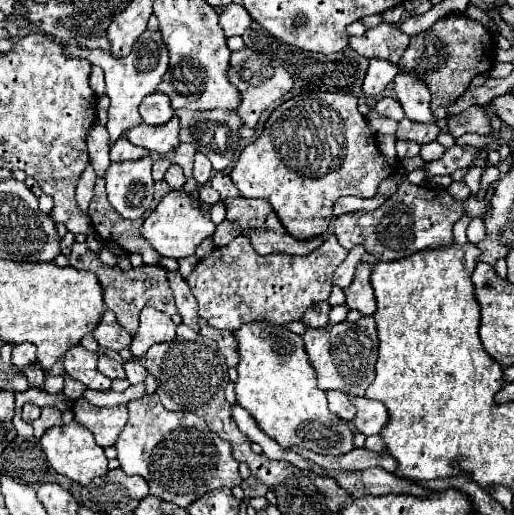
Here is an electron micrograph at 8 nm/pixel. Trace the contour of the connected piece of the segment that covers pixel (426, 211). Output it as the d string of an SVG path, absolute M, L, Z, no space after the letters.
M393 173L391 177L397 181L397 193L391 195L379 209L345 213L345 215L339 215L333 219L333 227L335 227L333 233L345 249L363 245L379 261L397 261L397 259L405 259L417 251L451 247L453 223L463 213L467 213L471 217L481 217L485 211L485 205L487 205L483 199L477 199L473 195L467 201L457 203L451 199L447 189L411 185L407 181L407 177L401 173Z

